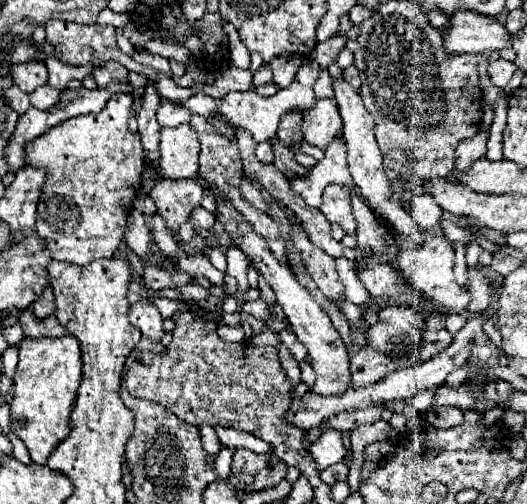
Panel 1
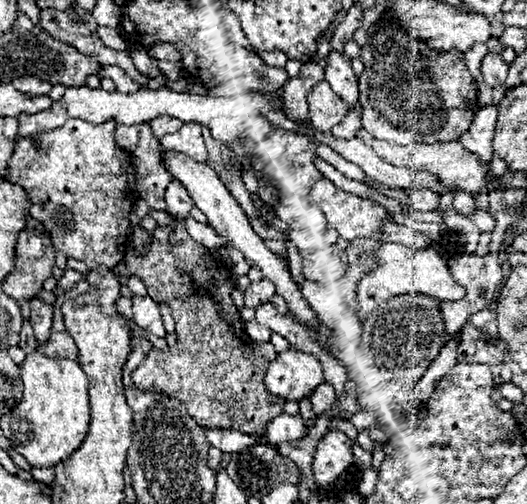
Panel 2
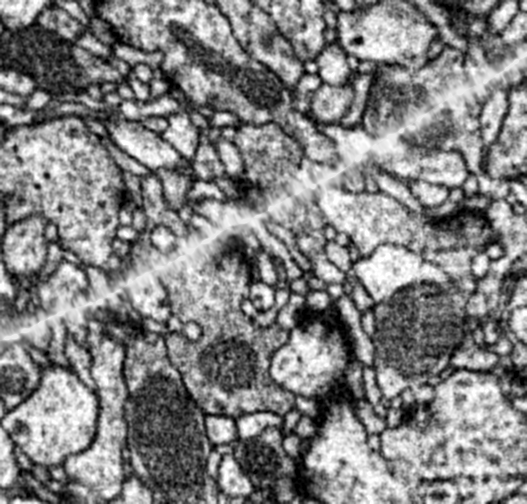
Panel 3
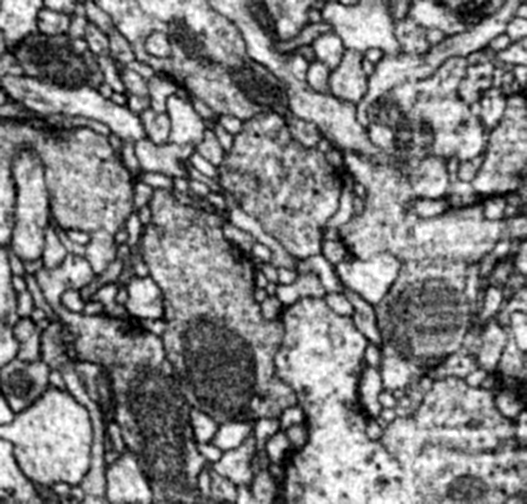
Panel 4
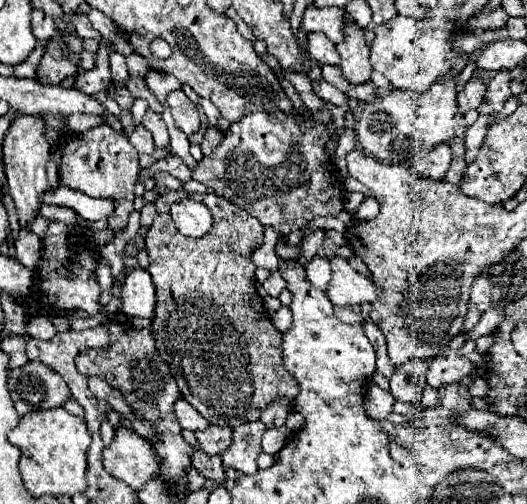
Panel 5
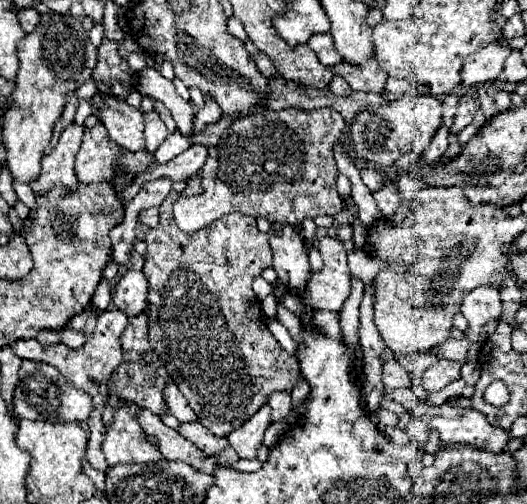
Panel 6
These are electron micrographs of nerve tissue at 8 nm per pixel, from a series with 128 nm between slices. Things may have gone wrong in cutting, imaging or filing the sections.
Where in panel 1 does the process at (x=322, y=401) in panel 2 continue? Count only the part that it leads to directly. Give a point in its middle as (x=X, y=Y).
(x=326, y=349)

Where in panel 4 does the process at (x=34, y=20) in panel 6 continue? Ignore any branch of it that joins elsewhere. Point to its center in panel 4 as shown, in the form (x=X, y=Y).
(x=49, y=23)

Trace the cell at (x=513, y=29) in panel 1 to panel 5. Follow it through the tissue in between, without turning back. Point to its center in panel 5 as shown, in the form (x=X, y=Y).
(x=516, y=27)

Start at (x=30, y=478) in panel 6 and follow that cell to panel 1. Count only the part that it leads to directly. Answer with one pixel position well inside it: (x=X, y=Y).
(x=49, y=375)

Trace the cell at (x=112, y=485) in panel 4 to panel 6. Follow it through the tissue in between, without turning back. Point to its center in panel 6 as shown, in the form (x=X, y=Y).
(x=123, y=443)

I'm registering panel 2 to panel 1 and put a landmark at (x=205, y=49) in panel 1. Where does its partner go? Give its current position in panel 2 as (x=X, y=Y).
(x=209, y=53)

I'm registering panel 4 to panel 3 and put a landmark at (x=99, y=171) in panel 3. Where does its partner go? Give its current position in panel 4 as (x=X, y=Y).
(x=104, y=168)

